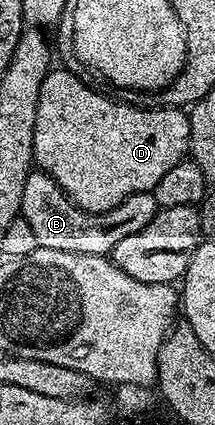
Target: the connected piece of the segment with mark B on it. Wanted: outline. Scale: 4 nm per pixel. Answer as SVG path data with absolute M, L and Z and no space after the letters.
M36 168L26 176L26 188L22 188L19 217L30 224L41 250L61 250L75 254L111 255L114 244L125 236L142 232L150 220L154 220L158 207L155 193L135 194L126 199L118 208L105 214L91 214L79 210L58 188L58 184L43 170Z

